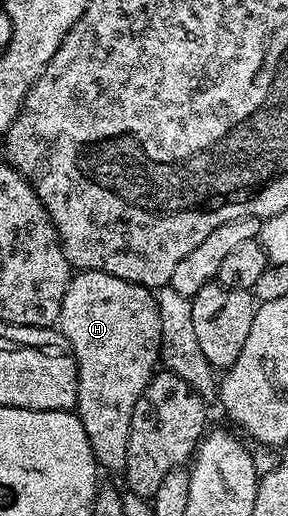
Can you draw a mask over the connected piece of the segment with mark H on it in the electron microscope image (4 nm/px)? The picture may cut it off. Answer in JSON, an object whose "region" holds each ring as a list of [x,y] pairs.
{"region":[[[78,270],[70,277],[64,300],[60,306],[57,327],[70,344],[78,367],[78,402],[76,415],[80,418],[86,442],[92,446],[94,463],[106,472],[126,471],[128,434],[132,426],[132,410],[144,394],[148,382],[156,374],[160,364],[162,346],[162,323],[158,313],[158,301],[151,289],[104,274],[100,270]]]}

